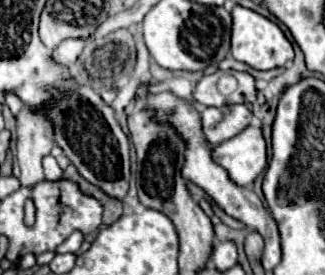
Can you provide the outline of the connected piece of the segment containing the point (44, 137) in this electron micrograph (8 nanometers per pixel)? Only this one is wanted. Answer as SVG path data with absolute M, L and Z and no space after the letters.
M23 107L17 117L17 163L21 169L21 187L31 187L43 181L41 159L53 147L53 129L41 115Z

